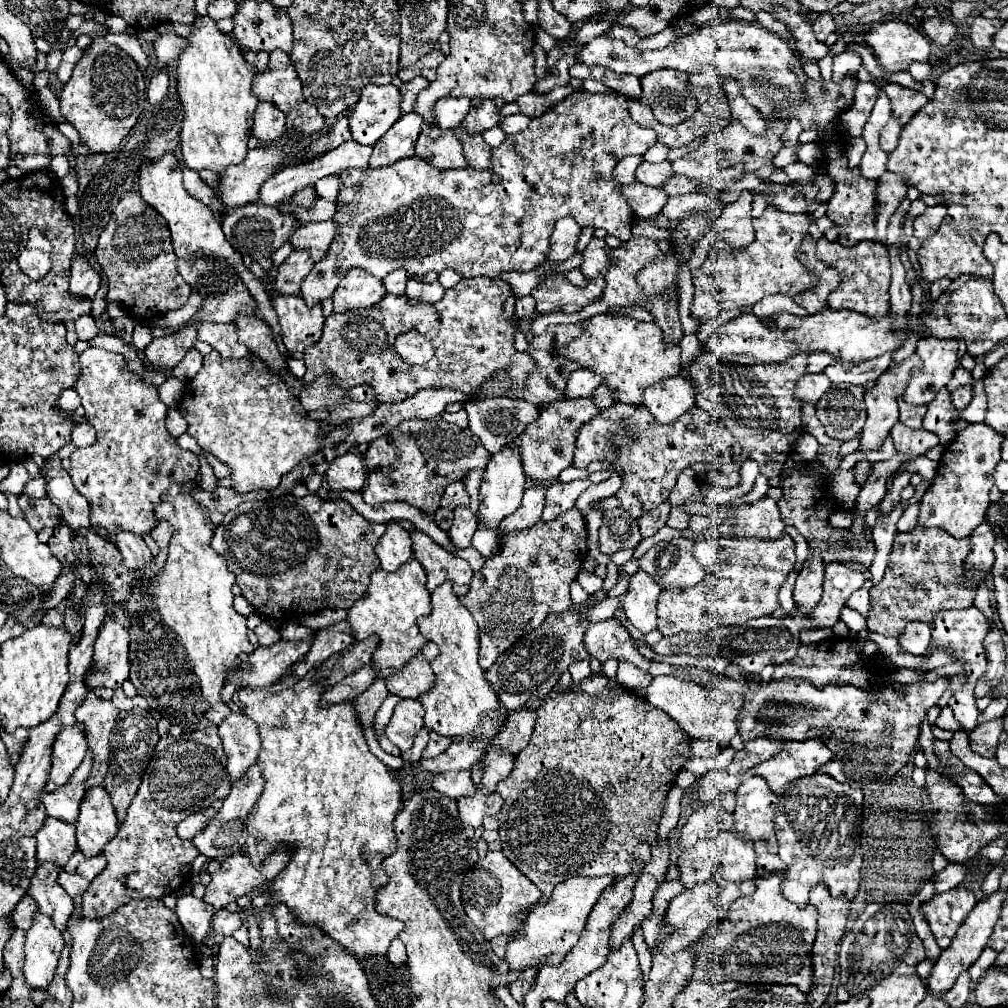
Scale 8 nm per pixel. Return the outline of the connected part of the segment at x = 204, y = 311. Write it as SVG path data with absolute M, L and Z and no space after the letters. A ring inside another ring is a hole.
M237 281L225 293L209 295L207 299L203 299L197 317L191 319L187 325L195 325L197 321L231 323L239 313L245 313L245 315L255 313L255 301L241 281Z

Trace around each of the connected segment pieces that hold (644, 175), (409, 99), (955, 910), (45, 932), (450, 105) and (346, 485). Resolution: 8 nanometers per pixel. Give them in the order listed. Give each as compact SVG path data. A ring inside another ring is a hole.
M643 161L637 167L637 171L635 171L635 179L639 183L651 185L651 187L661 187L671 175L673 175L673 171L671 171L671 163L669 161L661 161L661 163Z
M415 77L411 81L405 81L401 85L401 95L403 95L403 101L401 101L401 109L403 113L411 113L413 111L413 105L415 105L415 99L419 95L419 91L423 91L425 87L429 85L429 81L425 77Z
M951 889L947 893L939 893L931 901L923 903L923 917L929 923L929 929L941 949L949 947L951 937L975 903L975 895L965 889Z
M37 911L33 915L33 925L27 931L23 963L23 973L31 987L47 989L55 975L55 967L63 947L65 947L63 935L55 927L51 917Z
M443 97L435 105L435 115L437 115L437 125L441 129L451 129L457 127L467 111L471 109L471 103L463 97Z
M355 453L337 457L327 469L327 483L331 491L361 491L365 483L363 461Z

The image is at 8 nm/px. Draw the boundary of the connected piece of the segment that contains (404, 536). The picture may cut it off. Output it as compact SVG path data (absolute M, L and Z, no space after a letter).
M387 523L385 535L379 539L375 553L379 557L381 569L387 573L397 571L403 563L407 563L413 557L411 551L411 537L409 531L405 531L399 523Z

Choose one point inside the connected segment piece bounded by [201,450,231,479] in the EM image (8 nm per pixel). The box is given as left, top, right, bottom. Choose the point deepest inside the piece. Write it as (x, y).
(221, 471)

